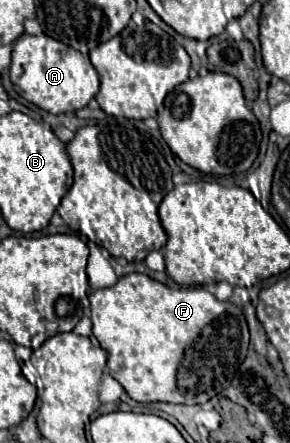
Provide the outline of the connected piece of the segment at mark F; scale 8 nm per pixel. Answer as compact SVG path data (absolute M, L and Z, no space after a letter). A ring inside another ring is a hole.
M134 272L122 276L112 288L94 290L88 298L92 308L92 332L108 352L110 374L136 402L200 404L210 400L228 388L248 352L248 326L242 310L232 302L216 300L202 286L172 290L146 274Z

